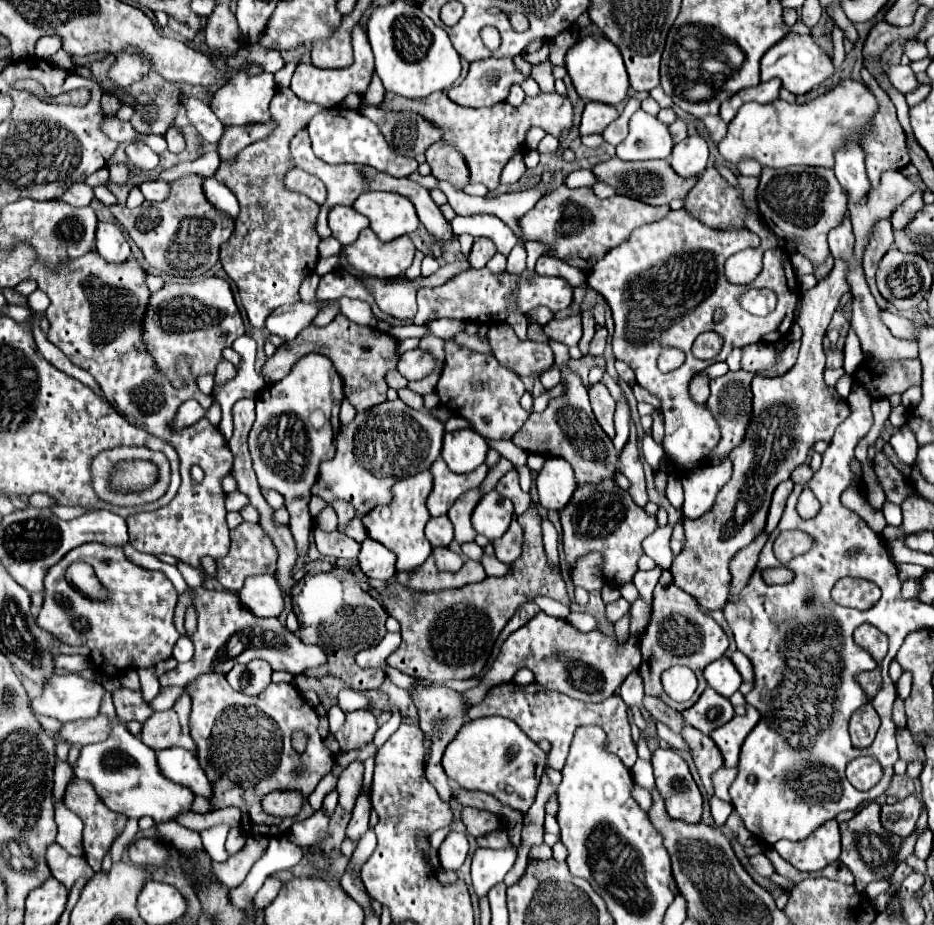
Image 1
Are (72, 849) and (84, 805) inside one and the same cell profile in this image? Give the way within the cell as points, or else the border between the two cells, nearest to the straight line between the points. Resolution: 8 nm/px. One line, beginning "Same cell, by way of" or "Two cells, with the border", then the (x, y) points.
Two cells, with the border (64, 800), (66, 806), (69, 807), (71, 811), (76, 812), (76, 814), (83, 820), (84, 831), (82, 832), (82, 846), (84, 850), (84, 856)

